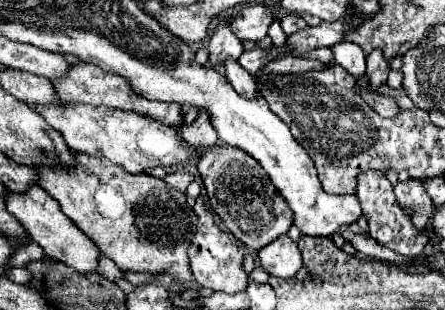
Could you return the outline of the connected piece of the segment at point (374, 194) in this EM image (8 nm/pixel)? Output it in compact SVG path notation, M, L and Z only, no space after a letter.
M374 169L362 173L358 177L358 187L356 187L356 195L360 199L360 205L362 205L362 213L364 217L368 219L368 225L370 225L370 235L384 247L396 251L396 253L402 253L410 259L418 259L424 251L424 247L428 245L428 229L418 229L410 215L400 207L400 203L396 201L396 195L394 195L394 189L392 189L392 183L388 181L386 173L378 173Z

